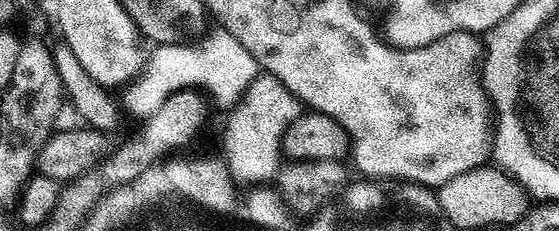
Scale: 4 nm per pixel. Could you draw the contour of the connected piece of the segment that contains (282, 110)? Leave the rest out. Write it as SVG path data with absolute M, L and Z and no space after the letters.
M261 74L248 85L237 105L228 113L221 151L227 169L238 185L261 186L278 175L284 132L302 113L302 102L275 77Z

